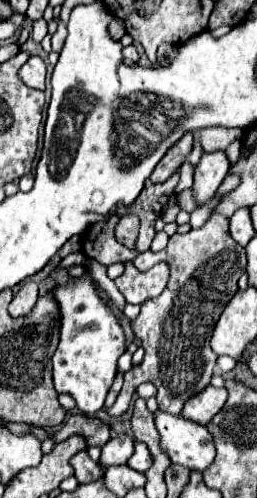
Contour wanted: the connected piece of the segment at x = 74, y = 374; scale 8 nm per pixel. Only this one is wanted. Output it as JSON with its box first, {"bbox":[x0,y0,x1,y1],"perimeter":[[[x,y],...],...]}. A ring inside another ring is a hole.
{"bbox":[52,273,126,415],"perimeter":[[[86,273],[72,285],[58,285],[54,297],[62,311],[60,345],[52,357],[54,387],[58,393],[70,393],[84,415],[94,415],[104,405],[104,395],[118,373],[118,357],[126,351],[122,327],[112,309],[100,299]]]}

